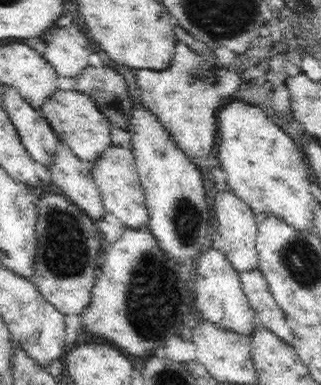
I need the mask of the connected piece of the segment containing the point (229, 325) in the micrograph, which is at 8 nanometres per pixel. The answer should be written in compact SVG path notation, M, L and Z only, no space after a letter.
M209 248L197 261L197 281L195 284L195 310L199 314L201 323L211 325L211 328L225 334L238 334L252 337L257 330L256 315L243 295L240 275L224 259L220 251Z

